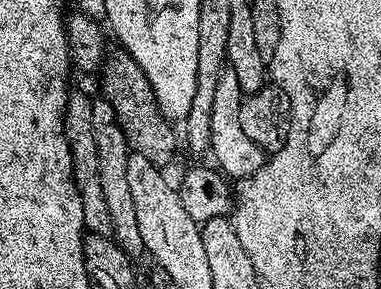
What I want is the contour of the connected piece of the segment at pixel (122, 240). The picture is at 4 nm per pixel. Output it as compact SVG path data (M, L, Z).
M103 96L92 98L92 111L90 120L94 120L94 144L98 147L98 176L102 176L102 196L106 196L106 208L110 211L110 222L112 232L110 237L122 248L122 252L128 254L129 258L139 259L139 254L145 253L142 232L138 232L138 212L134 212L134 199L130 197L130 184L126 181L126 164L128 163L128 141L124 135L124 129L120 127L120 121L116 119L114 108Z

